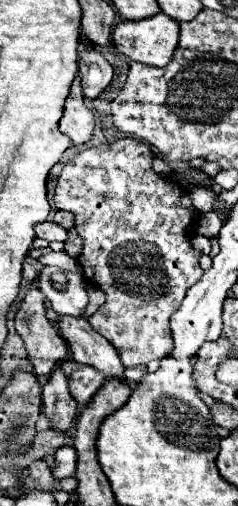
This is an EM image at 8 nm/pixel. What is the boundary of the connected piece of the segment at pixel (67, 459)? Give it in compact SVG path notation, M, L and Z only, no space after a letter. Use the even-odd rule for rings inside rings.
M63 446L55 452L55 466L53 474L57 478L67 478L73 476L77 470L77 450L73 446Z

